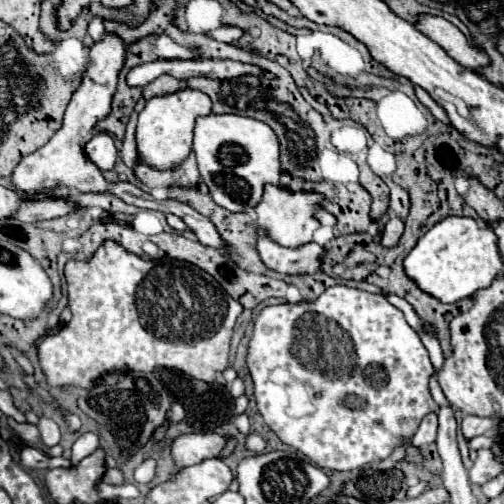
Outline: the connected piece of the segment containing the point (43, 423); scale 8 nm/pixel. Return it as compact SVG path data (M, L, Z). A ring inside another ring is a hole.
M41 416L41 418L39 418L39 430L41 430L43 444L47 444L47 446L57 444L57 442L59 442L59 438L61 438L61 434L59 434L59 426L57 426L53 420L45 418L45 416Z

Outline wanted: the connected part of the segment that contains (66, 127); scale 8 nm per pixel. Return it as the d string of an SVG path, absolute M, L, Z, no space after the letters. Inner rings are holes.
M105 32L103 38L89 48L87 70L85 70L85 74L81 78L79 88L73 92L73 98L71 98L69 106L67 106L63 128L45 146L41 146L33 154L27 154L17 164L17 168L13 170L13 184L15 184L15 188L19 192L27 192L27 194L33 194L33 192L39 192L39 190L49 190L49 188L53 190L57 186L89 190L89 192L107 190L113 196L125 200L127 204L135 204L139 208L147 208L147 210L173 212L173 214L181 216L185 220L185 224L197 234L201 244L211 246L211 248L219 250L221 254L225 254L225 250L221 250L221 234L217 234L217 228L213 226L213 222L209 222L209 218L201 216L191 206L187 206L183 202L177 202L177 200L169 200L167 198L163 202L157 202L151 194L139 190L137 186L133 186L129 182L109 184L101 176L101 170L97 170L97 166L93 166L93 162L89 162L89 156L85 154L85 144L93 136L93 126L95 126L95 114L91 110L111 110L111 98L113 98L115 88L117 88L119 70L125 64L125 56L127 56L127 46L125 46L125 42L115 32Z

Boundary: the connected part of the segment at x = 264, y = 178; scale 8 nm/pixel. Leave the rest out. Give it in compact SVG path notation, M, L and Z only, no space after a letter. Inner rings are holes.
M207 114L197 118L195 126L195 138L193 138L193 150L197 154L197 164L201 172L201 180L209 188L213 200L227 208L229 212L243 212L245 206L255 206L263 194L263 186L267 182L279 184L281 164L279 164L279 142L271 126L267 126L261 120L249 118L249 116L237 116L237 114Z

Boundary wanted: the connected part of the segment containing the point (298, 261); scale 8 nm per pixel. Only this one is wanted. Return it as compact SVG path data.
M257 228L257 252L267 268L289 276L321 272L321 258L325 256L325 248L317 242L297 248L277 246L261 228Z

